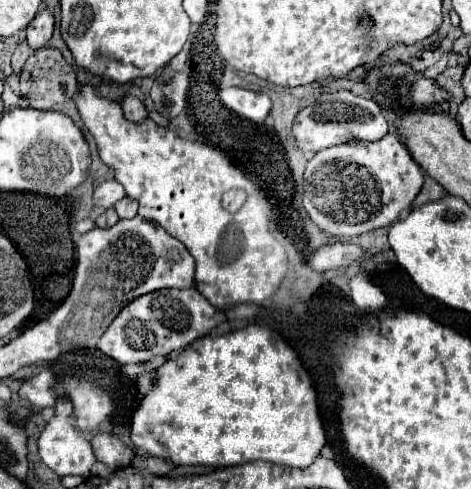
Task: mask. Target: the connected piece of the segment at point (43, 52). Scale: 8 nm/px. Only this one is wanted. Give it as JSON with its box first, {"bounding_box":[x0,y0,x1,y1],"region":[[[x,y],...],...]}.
{"bounding_box":[20,47,78,109],"region":[[[42,47],[26,61],[24,71],[20,75],[20,89],[28,105],[36,109],[52,109],[56,103],[66,103],[68,99],[72,99],[78,91],[74,69],[66,63],[60,51],[50,49],[50,47]]]}

